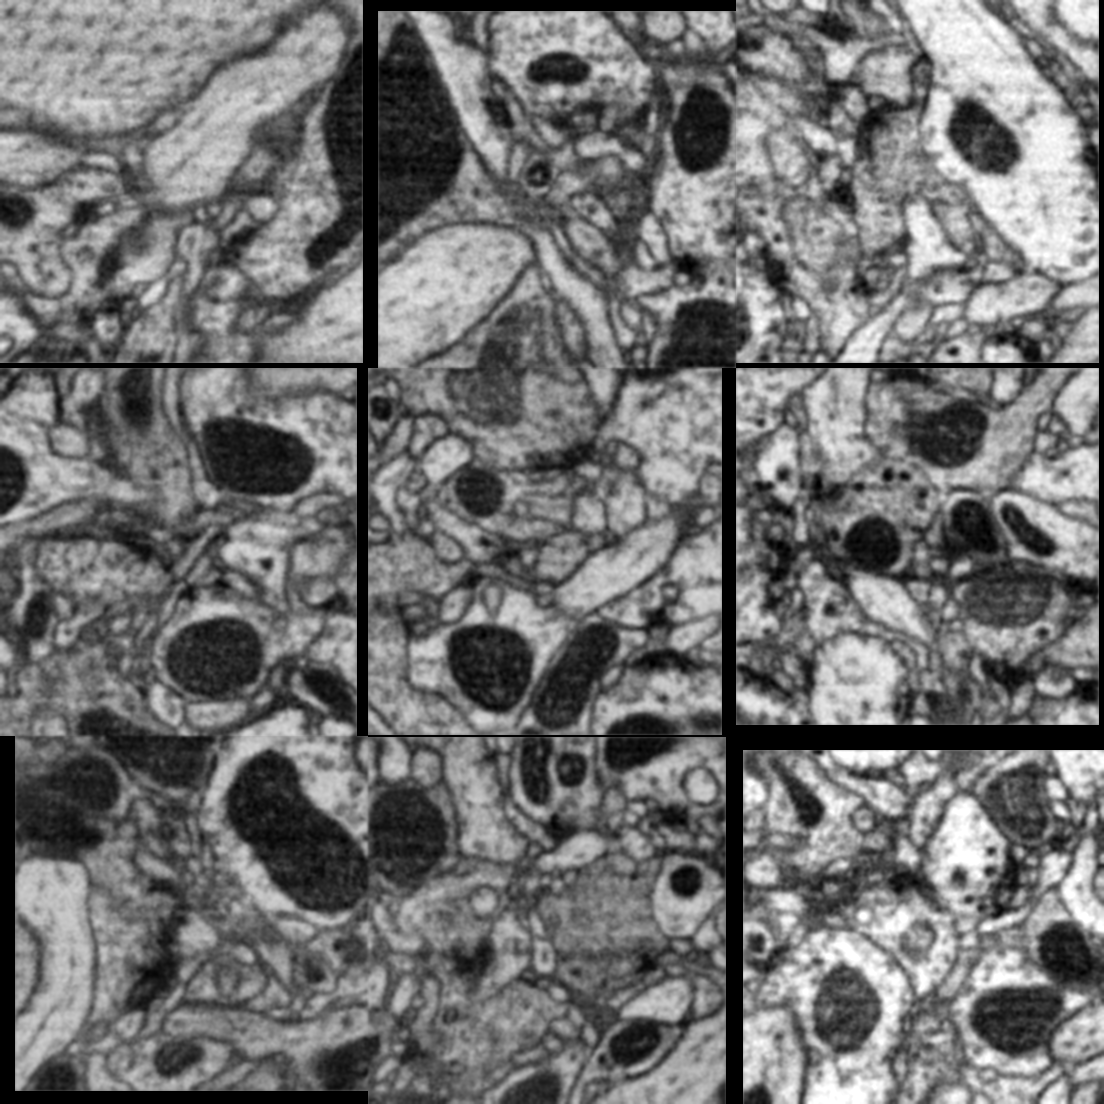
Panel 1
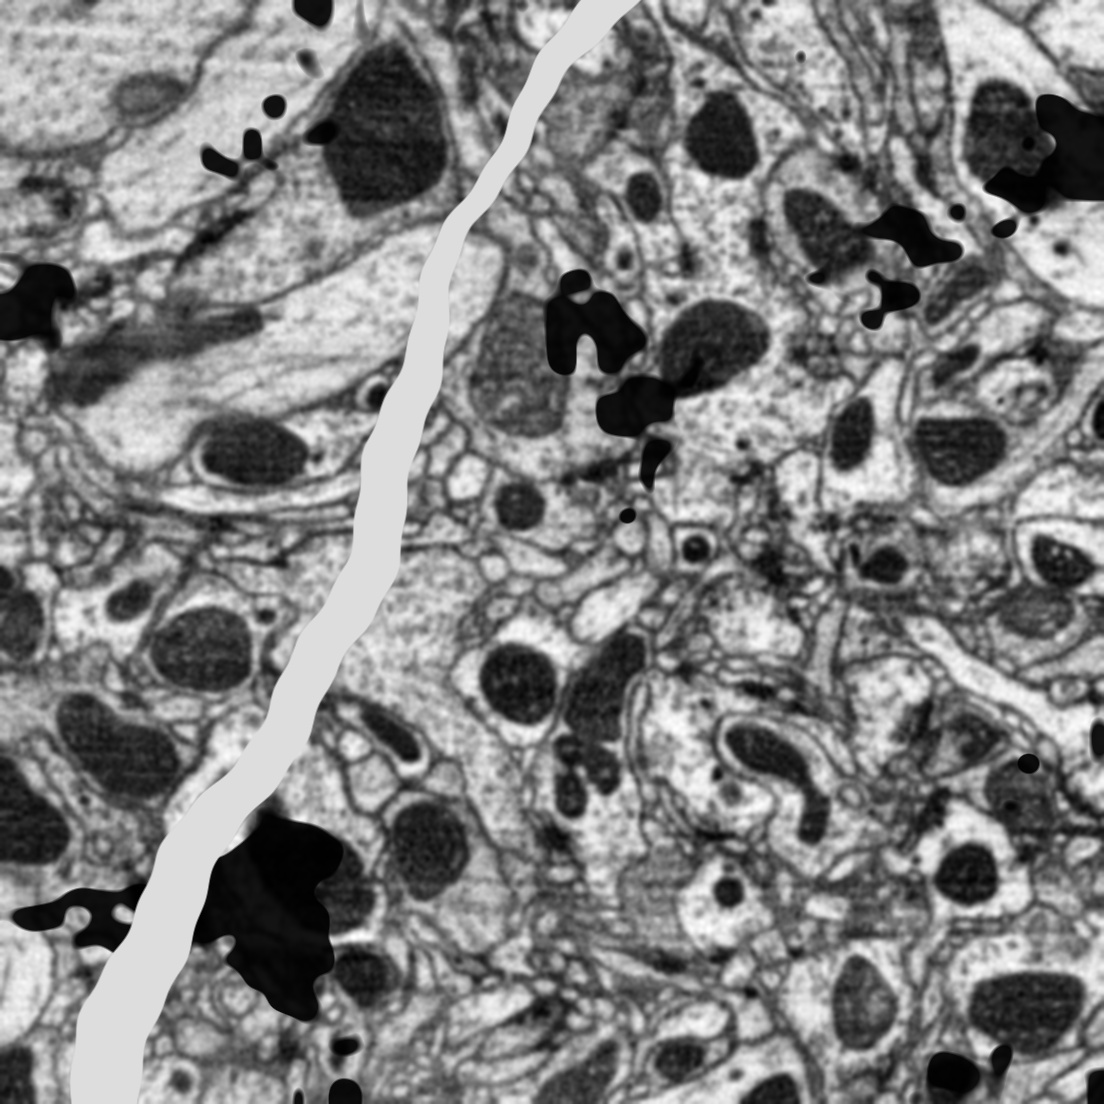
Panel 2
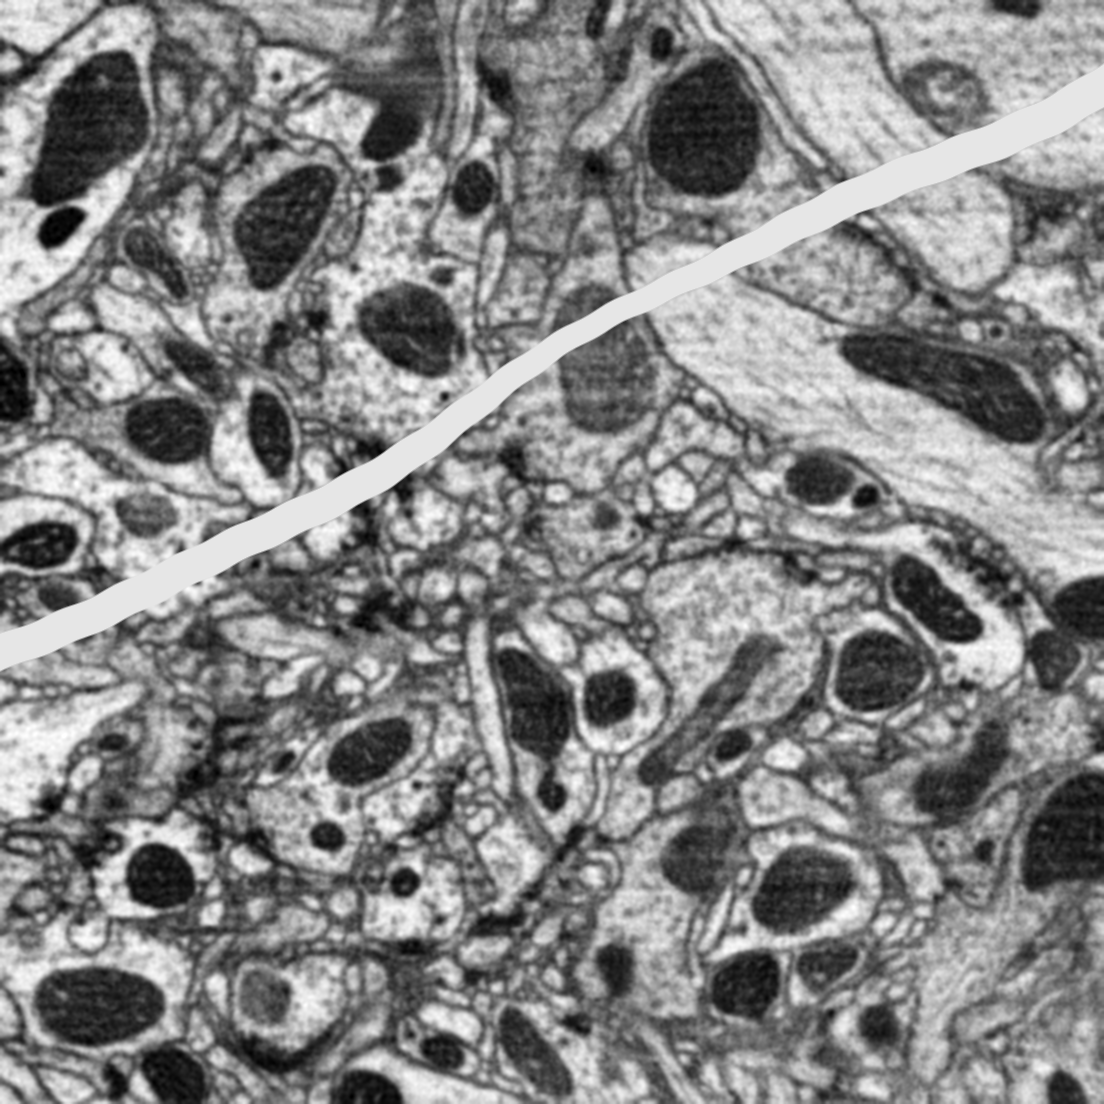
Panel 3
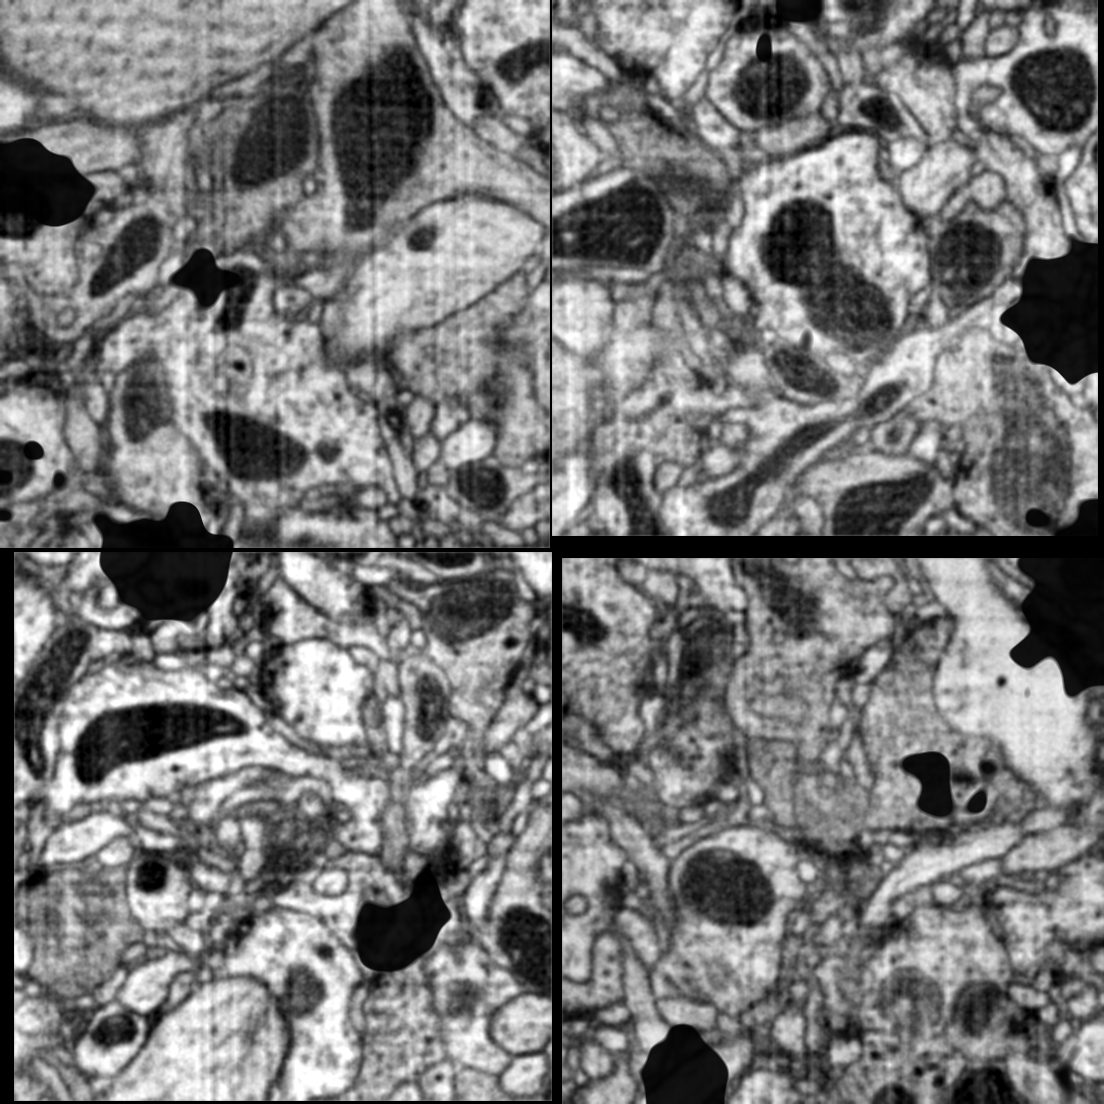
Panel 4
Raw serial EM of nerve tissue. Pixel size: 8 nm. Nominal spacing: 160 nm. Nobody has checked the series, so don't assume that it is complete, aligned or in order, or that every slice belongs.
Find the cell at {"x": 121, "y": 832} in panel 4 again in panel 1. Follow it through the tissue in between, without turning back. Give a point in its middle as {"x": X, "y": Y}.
{"x": 582, "y": 849}

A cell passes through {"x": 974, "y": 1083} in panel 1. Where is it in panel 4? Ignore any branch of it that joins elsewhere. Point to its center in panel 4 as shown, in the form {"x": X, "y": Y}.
{"x": 477, "y": 1093}

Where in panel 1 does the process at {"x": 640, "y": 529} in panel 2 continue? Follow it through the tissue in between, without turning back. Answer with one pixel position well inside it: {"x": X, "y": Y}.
{"x": 591, "y": 517}

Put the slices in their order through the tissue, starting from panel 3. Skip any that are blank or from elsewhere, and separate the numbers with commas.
3, 2, 1, 4

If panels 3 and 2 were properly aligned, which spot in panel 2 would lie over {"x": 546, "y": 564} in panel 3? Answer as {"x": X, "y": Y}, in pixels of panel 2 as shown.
{"x": 584, "y": 558}

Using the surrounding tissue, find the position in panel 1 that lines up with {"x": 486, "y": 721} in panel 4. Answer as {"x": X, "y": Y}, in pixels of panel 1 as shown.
{"x": 1019, "y": 713}

